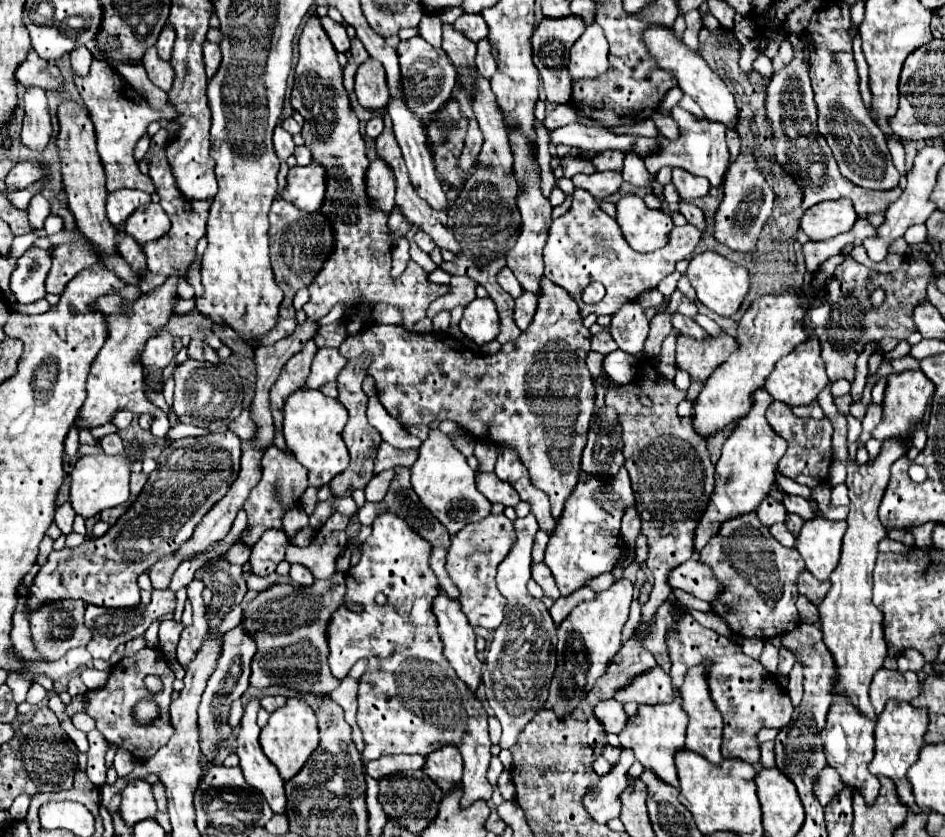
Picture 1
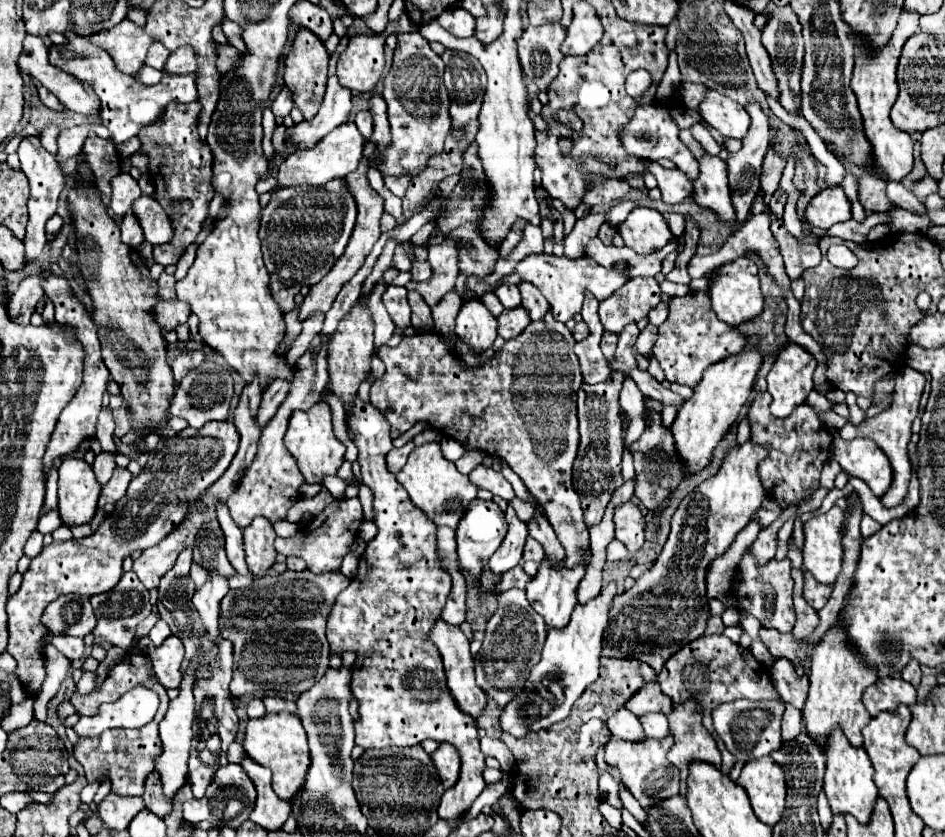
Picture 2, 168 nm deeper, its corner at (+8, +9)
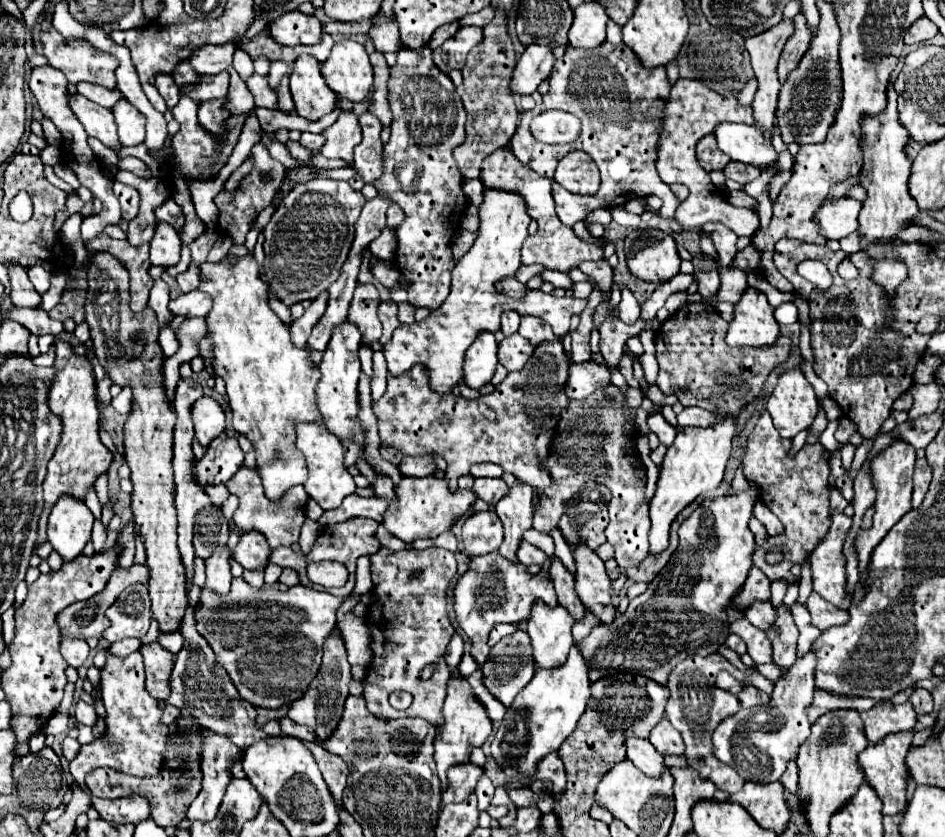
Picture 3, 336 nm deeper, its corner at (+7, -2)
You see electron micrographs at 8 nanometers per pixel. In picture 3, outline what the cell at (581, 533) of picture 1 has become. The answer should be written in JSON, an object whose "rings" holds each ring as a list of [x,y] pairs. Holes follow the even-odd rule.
{"rings":[[[541,601],[533,607],[531,619],[527,621],[527,633],[531,637],[531,647],[533,647],[533,661],[539,669],[555,669],[559,665],[563,665],[563,661],[567,659],[567,653],[573,645],[573,637],[571,637],[571,627],[573,627],[575,619],[567,613],[567,609],[563,609],[561,605],[551,609],[547,605],[543,605]]]}

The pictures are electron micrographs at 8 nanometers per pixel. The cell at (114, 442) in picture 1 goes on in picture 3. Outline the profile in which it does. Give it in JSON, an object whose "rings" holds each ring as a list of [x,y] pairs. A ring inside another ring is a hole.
{"rings":[[[95,521],[95,527],[93,527],[93,547],[95,547],[95,553],[101,553],[103,551],[103,543],[105,543],[105,527],[101,525],[101,521]]]}

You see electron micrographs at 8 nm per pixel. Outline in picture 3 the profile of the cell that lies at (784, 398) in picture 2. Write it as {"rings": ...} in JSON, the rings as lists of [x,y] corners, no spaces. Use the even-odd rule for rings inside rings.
{"rings":[[[799,369],[779,377],[779,385],[769,397],[767,411],[783,439],[793,439],[813,423],[817,417],[817,397]]]}

